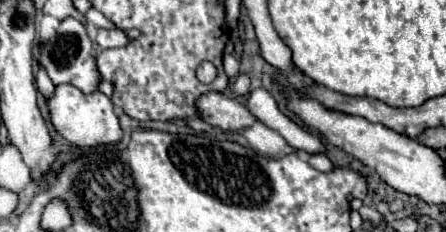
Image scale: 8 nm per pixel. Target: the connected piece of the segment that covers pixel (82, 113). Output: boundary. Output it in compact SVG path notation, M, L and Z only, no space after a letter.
M63 84L55 88L53 98L47 102L49 114L51 114L51 124L53 128L73 146L79 148L95 148L95 146L107 146L107 144L117 144L123 136L123 130L119 126L119 118L113 110L111 98L105 96L103 92L95 94L83 94L71 84Z

